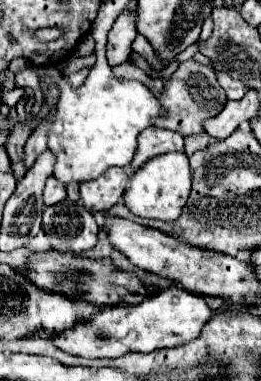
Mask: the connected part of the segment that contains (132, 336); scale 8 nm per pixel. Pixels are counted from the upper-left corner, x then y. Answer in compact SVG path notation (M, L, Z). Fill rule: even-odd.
M170 286L160 290L158 294L146 296L140 304L132 306L112 306L104 312L96 314L92 320L78 324L70 332L42 332L54 338L54 344L82 358L120 358L128 352L152 352L156 348L180 346L184 342L192 342L200 336L202 328L210 322L214 310L208 306L202 294L188 292L180 286Z

